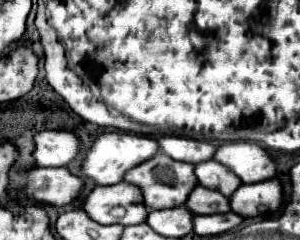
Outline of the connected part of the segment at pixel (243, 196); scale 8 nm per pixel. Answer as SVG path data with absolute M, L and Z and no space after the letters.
M277 179L253 183L253 185L241 185L229 197L231 211L241 217L255 217L261 213L277 211L281 201L283 201L283 191Z

